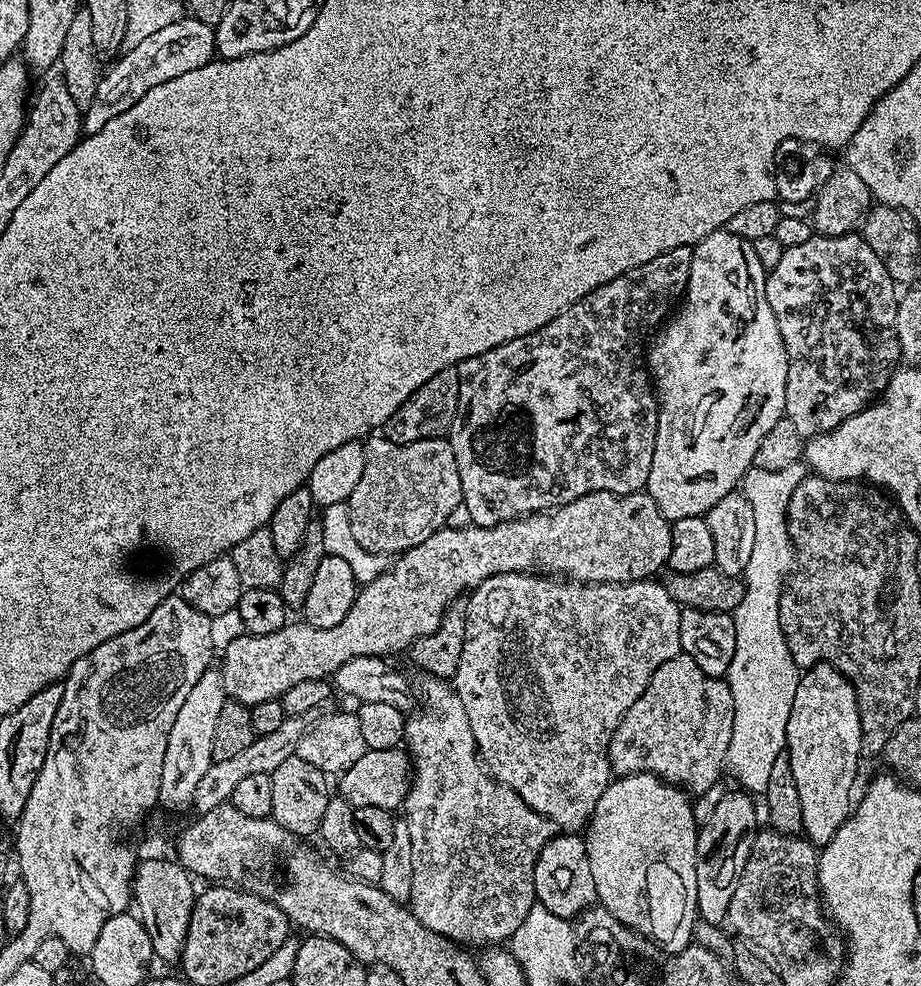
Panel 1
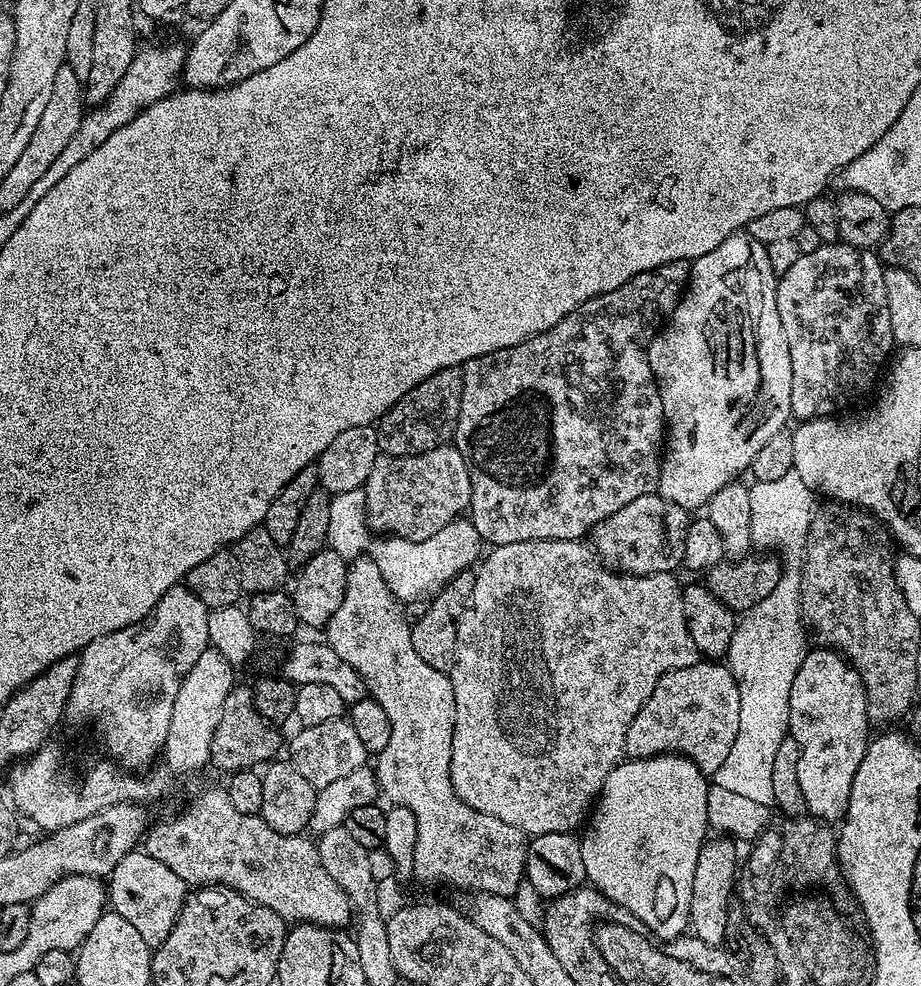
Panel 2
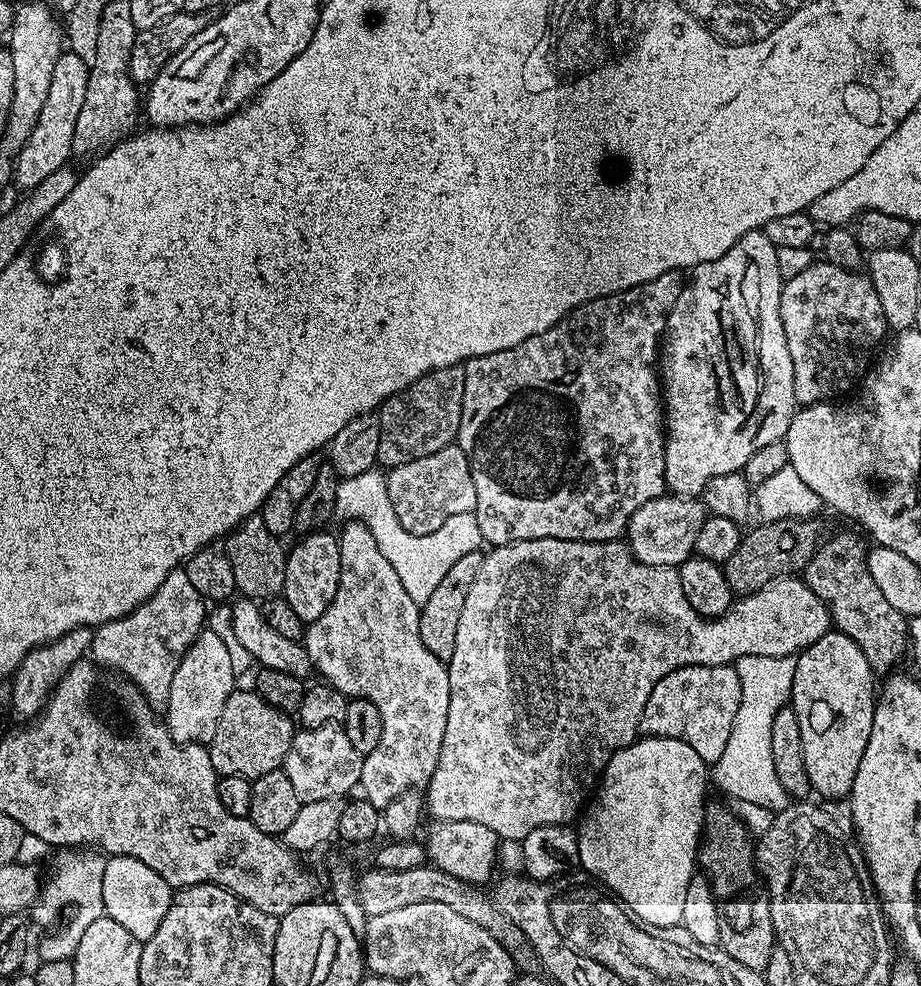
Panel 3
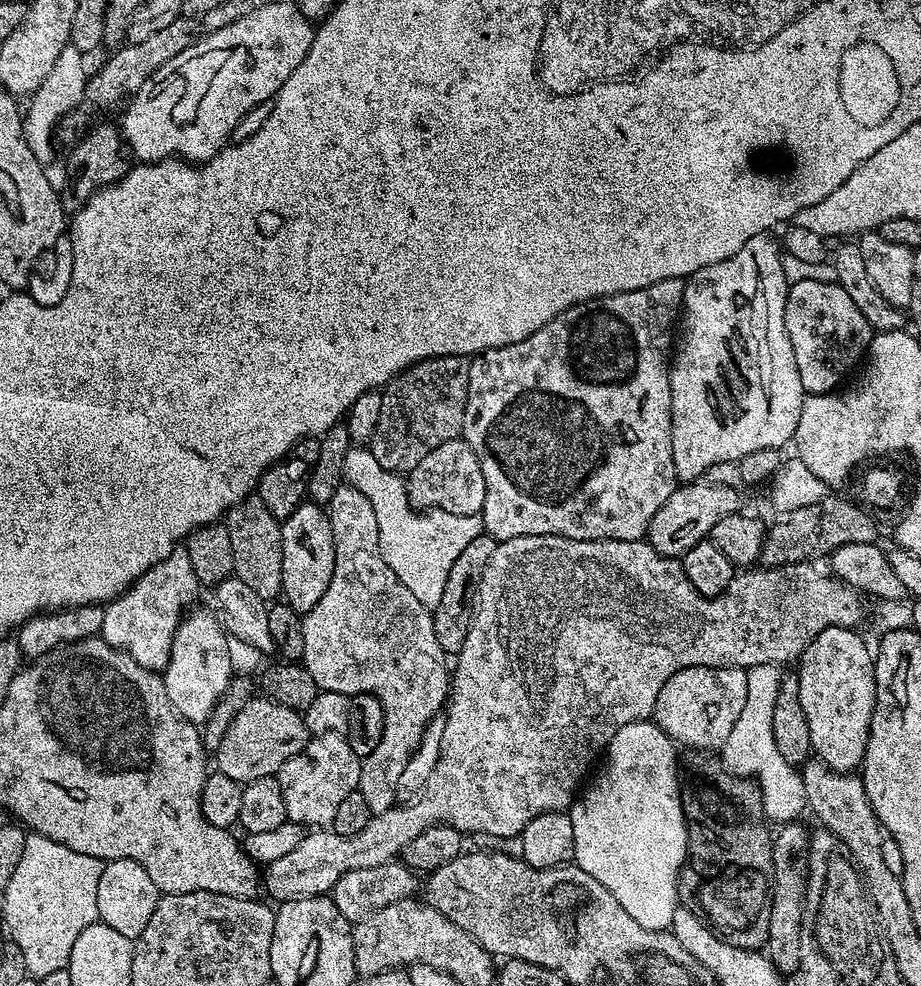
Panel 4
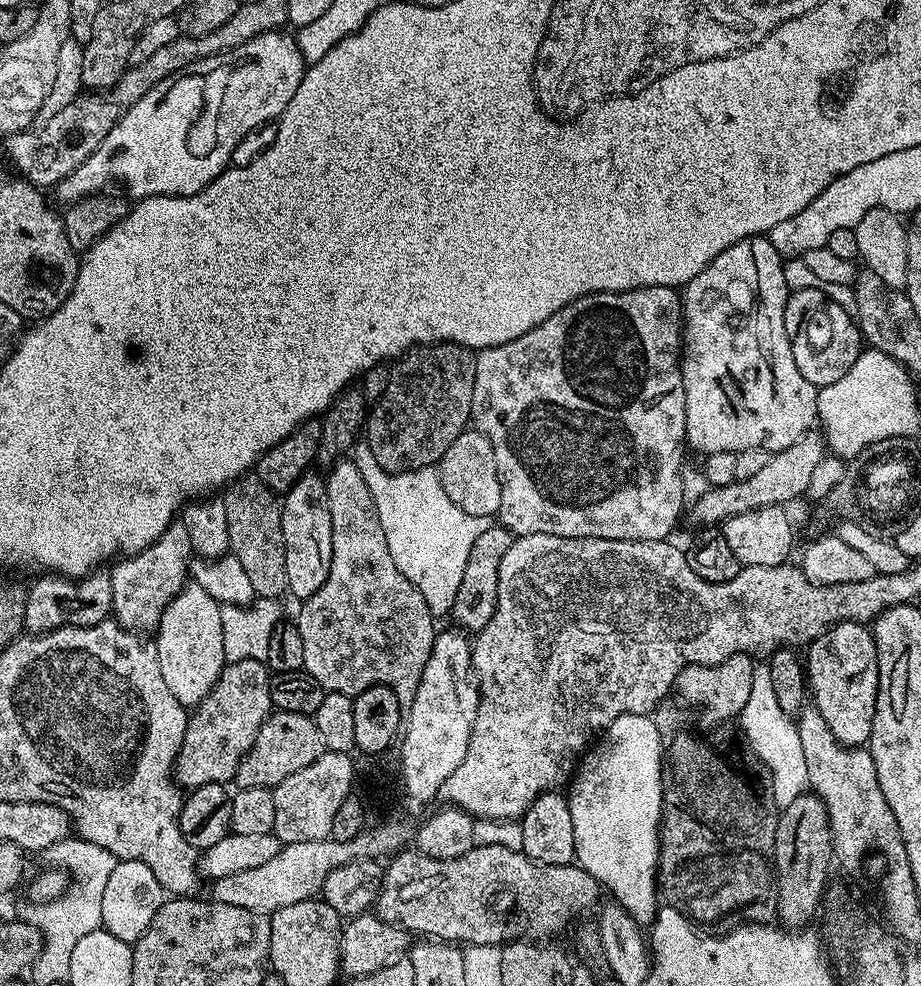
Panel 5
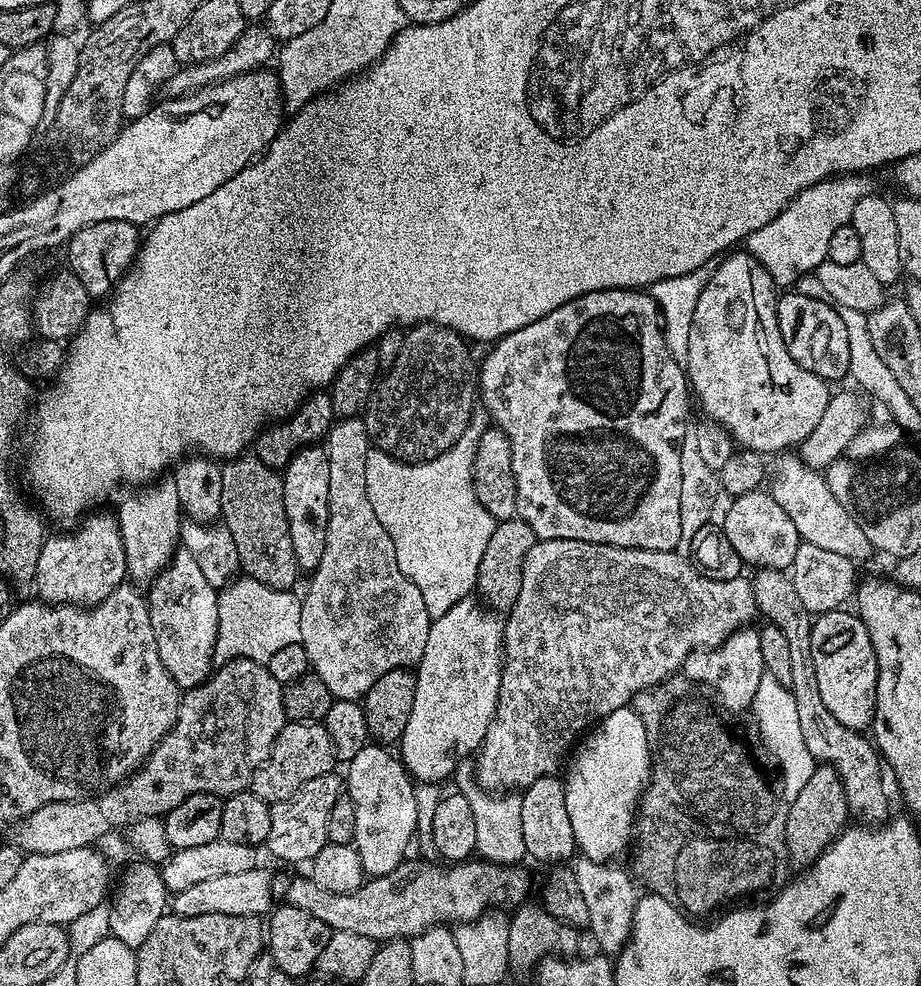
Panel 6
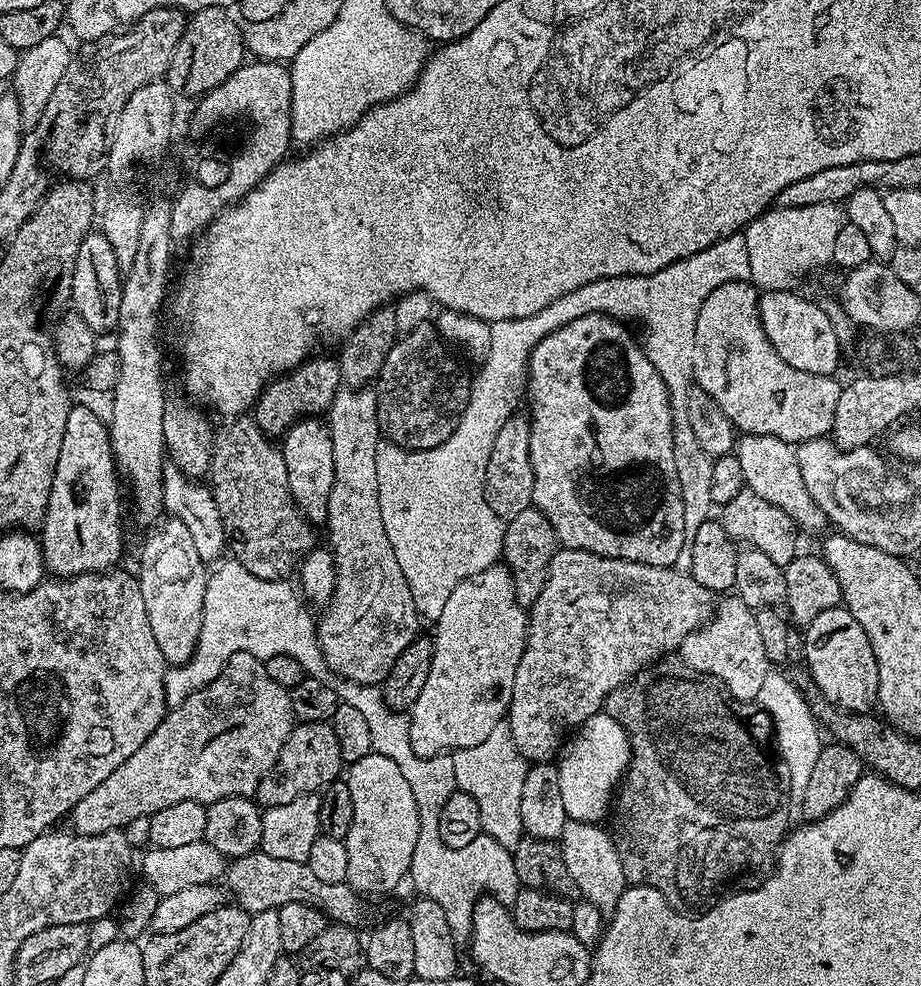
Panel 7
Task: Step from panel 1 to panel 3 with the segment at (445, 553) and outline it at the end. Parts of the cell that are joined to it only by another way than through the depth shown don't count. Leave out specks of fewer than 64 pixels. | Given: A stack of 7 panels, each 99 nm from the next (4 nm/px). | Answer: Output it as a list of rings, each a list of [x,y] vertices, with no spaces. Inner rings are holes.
[[[675,494],[659,496],[634,510],[626,529],[627,543],[638,562],[646,566],[679,569],[695,553],[698,530],[702,530],[705,515],[706,509],[699,499]]]

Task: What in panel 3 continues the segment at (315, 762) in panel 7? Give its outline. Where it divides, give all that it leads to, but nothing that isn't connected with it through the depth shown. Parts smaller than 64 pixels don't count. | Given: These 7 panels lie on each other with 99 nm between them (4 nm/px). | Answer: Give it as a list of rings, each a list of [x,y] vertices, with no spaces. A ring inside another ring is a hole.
[[[233,690],[230,698],[226,698],[222,718],[218,718],[218,730],[214,730],[214,738],[206,747],[210,762],[220,776],[241,776],[254,781],[283,765],[298,728],[289,713],[270,706],[255,690],[240,691]]]

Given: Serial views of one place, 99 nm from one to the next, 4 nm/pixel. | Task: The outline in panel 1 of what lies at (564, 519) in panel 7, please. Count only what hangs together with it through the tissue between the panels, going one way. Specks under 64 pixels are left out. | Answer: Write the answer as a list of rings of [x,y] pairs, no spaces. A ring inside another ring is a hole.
[[[691,244],[674,246],[674,250],[666,250],[666,254],[658,254],[658,258],[654,258],[650,262],[642,262],[642,266],[634,266],[634,270],[626,270],[622,274],[618,274],[618,278],[598,286],[598,290],[586,294],[581,300],[574,302],[566,310],[562,310],[558,314],[558,318],[546,322],[546,326],[525,336],[514,338],[510,342],[502,342],[502,346],[494,346],[474,358],[463,360],[458,365],[456,368],[460,379],[458,410],[452,427],[448,429],[446,439],[454,450],[454,462],[458,462],[458,474],[462,478],[462,494],[464,495],[462,508],[463,511],[468,511],[468,516],[472,519],[469,521],[475,527],[493,528],[507,520],[518,520],[530,516],[533,512],[555,510],[561,504],[574,502],[588,492],[613,492],[615,496],[625,496],[647,489],[650,462],[654,462],[658,405],[656,393],[650,383],[650,373],[646,367],[644,335],[648,331],[651,333],[653,330],[659,329],[665,323],[666,317],[673,311],[674,305],[688,289],[692,249]]]

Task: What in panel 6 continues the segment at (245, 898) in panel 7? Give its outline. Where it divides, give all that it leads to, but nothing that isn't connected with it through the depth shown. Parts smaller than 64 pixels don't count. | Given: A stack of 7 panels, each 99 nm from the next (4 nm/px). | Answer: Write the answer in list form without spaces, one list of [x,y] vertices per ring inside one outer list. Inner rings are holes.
[[[469,858],[463,862],[452,862],[444,866],[448,868],[435,868],[424,860],[412,859],[405,859],[403,864],[390,870],[390,874],[365,879],[363,886],[350,894],[334,894],[330,890],[322,890],[322,886],[318,886],[318,882],[314,882],[307,875],[296,876],[288,884],[287,903],[298,906],[298,910],[306,910],[314,914],[314,918],[326,922],[326,926],[333,932],[349,931],[383,942],[411,938],[420,932],[425,932],[428,928],[437,926],[456,926],[463,921],[476,920],[493,906],[504,906],[504,903],[519,906],[529,899],[528,891],[532,888],[532,880],[523,872],[523,867],[487,864],[479,859]]]

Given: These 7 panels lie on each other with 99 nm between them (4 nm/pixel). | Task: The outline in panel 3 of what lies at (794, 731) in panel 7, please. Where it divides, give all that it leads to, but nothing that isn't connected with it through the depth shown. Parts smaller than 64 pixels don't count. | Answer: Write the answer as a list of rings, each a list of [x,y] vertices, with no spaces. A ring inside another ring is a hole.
[[[743,656],[734,667],[738,674],[738,682],[742,682],[742,702],[738,706],[738,714],[734,717],[734,730],[730,730],[730,739],[726,742],[726,751],[722,758],[711,769],[710,780],[728,796],[749,804],[752,808],[765,808],[768,814],[781,812],[790,803],[786,790],[782,790],[782,782],[778,782],[778,773],[774,771],[774,753],[770,750],[770,726],[774,726],[774,714],[782,710],[792,699],[794,686],[795,659],[791,656]]]

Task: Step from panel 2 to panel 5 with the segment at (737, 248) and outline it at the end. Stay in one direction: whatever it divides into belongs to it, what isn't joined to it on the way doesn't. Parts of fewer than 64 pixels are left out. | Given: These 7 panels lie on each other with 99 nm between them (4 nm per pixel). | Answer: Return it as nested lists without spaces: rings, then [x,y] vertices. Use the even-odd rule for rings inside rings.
[[[767,235],[751,236],[734,246],[730,250],[722,250],[698,278],[683,285],[682,288],[682,355],[680,357],[680,373],[682,374],[682,386],[686,392],[686,430],[684,438],[689,449],[692,448],[699,454],[709,452],[741,452],[742,450],[766,450],[770,454],[781,452],[789,448],[794,442],[798,442],[817,423],[816,418],[816,393],[817,385],[806,382],[802,378],[802,370],[794,366],[794,354],[790,350],[790,342],[784,325],[784,311],[790,291],[783,278],[785,261],[782,255],[771,244]]]

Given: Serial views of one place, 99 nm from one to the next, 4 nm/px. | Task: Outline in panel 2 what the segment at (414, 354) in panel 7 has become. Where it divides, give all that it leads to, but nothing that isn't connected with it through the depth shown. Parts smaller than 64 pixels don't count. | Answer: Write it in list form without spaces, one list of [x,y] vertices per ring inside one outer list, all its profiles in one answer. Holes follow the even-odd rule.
[[[460,368],[438,370],[426,382],[418,382],[410,394],[398,398],[385,416],[375,425],[381,453],[385,456],[417,456],[426,450],[449,443],[456,435],[458,410],[462,406],[462,378]]]

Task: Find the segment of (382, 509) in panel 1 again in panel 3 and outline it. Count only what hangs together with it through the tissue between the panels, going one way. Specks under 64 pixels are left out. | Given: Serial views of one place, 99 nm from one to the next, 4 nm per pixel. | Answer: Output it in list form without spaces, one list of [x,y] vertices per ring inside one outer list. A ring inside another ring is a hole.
[[[455,442],[442,450],[434,450],[434,454],[426,454],[426,458],[414,458],[414,462],[389,468],[386,475],[390,506],[394,506],[398,522],[414,534],[430,534],[454,514],[475,513],[476,491],[474,478],[470,474],[470,462],[466,462],[466,454]]]

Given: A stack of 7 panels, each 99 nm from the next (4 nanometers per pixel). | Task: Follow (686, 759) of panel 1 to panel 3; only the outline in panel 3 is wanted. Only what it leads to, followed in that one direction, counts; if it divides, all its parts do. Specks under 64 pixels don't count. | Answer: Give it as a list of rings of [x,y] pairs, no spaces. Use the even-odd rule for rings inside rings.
[[[731,664],[722,666],[686,666],[666,674],[650,690],[650,702],[642,710],[640,732],[644,736],[678,738],[691,746],[698,758],[714,766],[726,751],[730,730],[734,730],[734,717],[742,702],[742,682]]]

